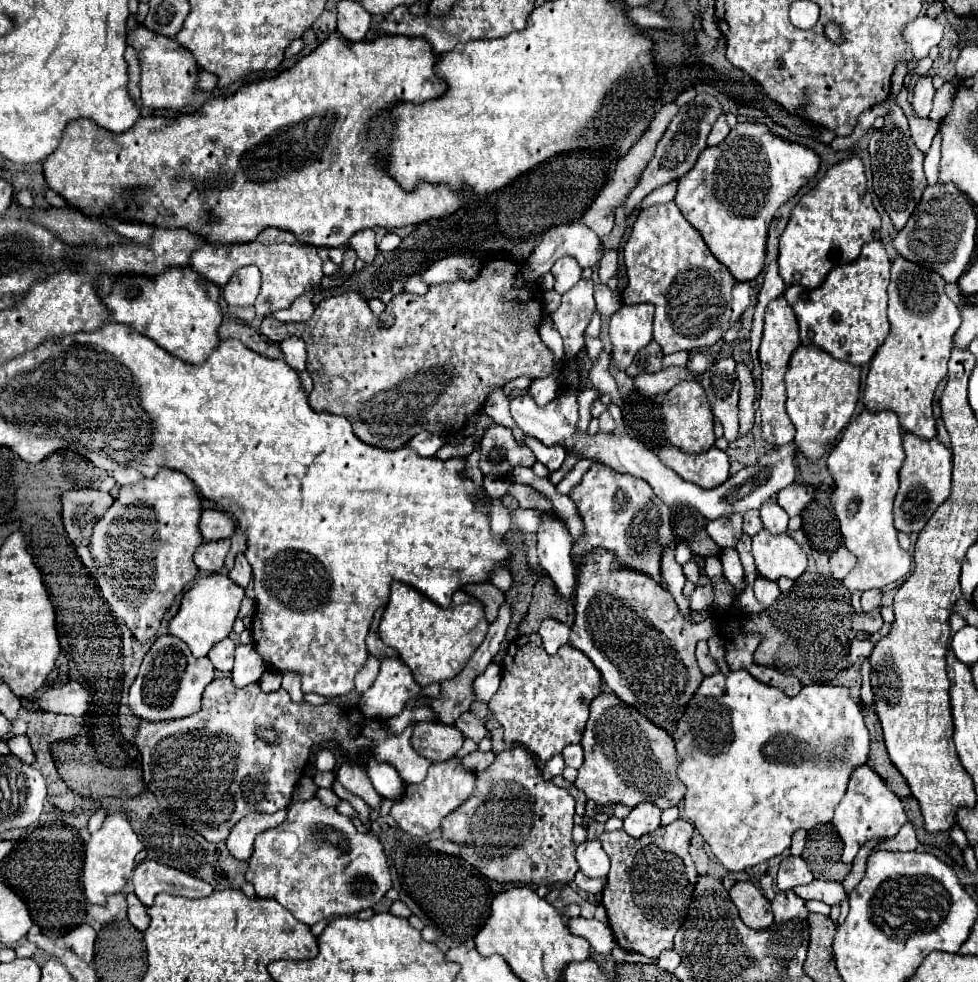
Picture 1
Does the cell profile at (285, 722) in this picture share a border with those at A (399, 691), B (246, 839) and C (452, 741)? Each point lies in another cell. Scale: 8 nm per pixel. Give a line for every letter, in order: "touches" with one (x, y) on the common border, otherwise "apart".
A: touches (369, 715)
B: touches (252, 812)
C: touches (413, 745)

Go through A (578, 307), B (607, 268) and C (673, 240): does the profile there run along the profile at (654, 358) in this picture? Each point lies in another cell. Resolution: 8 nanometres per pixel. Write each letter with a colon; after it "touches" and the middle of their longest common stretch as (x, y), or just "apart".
A: apart
B: apart
C: touches (659, 346)

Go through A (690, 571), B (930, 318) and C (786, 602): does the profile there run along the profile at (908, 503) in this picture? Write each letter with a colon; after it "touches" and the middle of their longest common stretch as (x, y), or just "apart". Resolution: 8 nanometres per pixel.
A: apart
B: touches (918, 436)
C: apart

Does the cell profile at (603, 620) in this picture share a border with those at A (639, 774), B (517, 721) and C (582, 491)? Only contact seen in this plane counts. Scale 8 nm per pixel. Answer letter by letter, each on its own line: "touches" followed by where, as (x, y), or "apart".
A: touches (640, 713)
B: touches (589, 659)
C: touches (616, 567)

